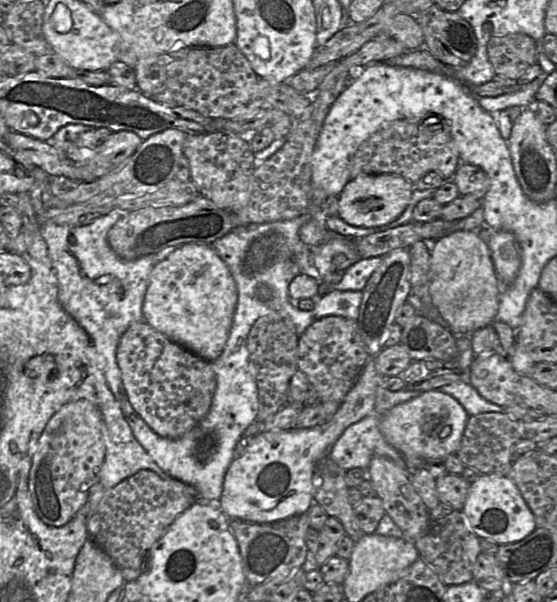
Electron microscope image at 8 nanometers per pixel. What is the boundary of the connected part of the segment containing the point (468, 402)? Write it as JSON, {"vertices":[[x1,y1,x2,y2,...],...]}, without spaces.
{"vertices":[[456,382,436,389,455,398,469,416,479,413,501,412,506,414,506,407,494,404,483,398,470,384]]}

